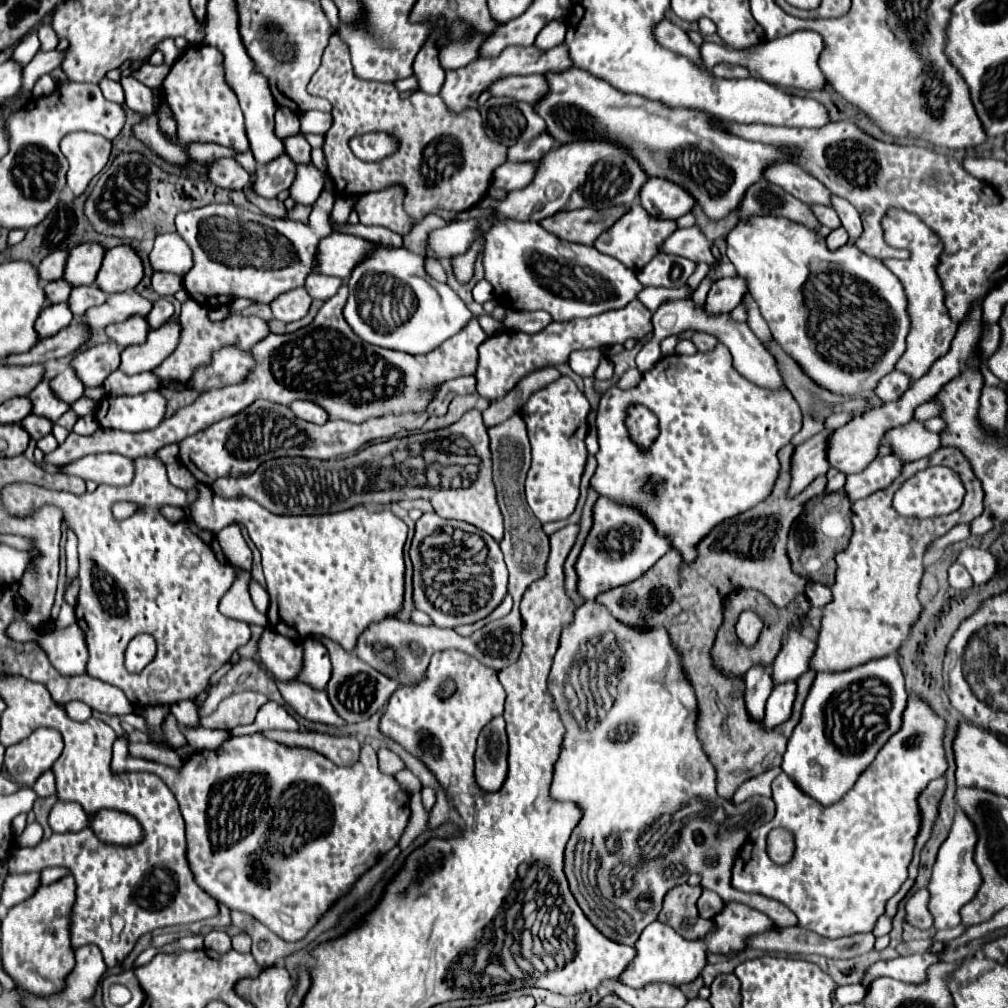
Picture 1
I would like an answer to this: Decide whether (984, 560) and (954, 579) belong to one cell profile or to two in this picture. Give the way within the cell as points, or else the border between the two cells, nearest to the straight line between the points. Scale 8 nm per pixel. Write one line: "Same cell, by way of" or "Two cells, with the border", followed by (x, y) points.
Two cells, with the border (955, 562), (966, 568), (966, 571), (972, 576), (974, 585)

